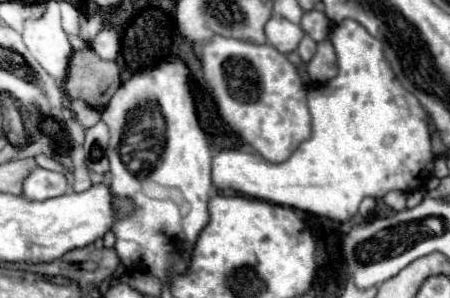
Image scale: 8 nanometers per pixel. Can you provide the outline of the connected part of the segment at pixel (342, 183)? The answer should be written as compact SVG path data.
M344 19L340 23L336 23L332 27L332 33L330 33L330 41L336 49L336 55L338 55L338 75L322 85L312 85L308 89L308 109L310 109L310 115L312 115L312 135L310 139L306 139L294 153L290 159L286 159L284 163L266 163L262 157L254 155L254 153L242 153L238 149L226 149L226 151L220 151L214 161L212 161L212 179L214 179L214 187L216 189L234 189L236 193L242 193L246 197L252 197L252 199L262 199L262 201L268 201L268 203L278 203L278 205L284 205L284 207L296 207L300 211L310 211L314 215L320 215L320 217L328 217L332 221L348 221L356 211L358 211L358 205L364 197L374 197L374 199L382 199L388 191L418 191L424 187L426 179L432 177L432 171L434 171L434 151L432 151L432 143L430 143L430 129L428 129L428 115L426 111L422 109L422 105L418 103L415 95L410 95L410 91L406 91L402 87L402 83L398 83L398 77L394 75L388 59L384 57L384 49L382 49L382 41L372 37L360 23L354 23L352 19Z

